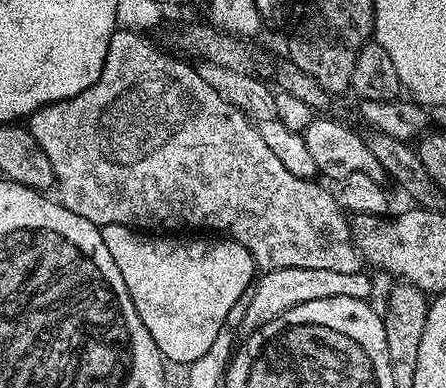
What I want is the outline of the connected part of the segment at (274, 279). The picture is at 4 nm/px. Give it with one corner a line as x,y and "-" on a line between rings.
289,266
288,268
272,268
264,271
254,281
245,300
245,314
241,319
238,331
243,334
255,332
265,322
273,322
285,310
301,302
317,302
317,298
357,298
367,300
371,292
371,280
360,270
353,274
340,274
338,270
305,270
305,266

